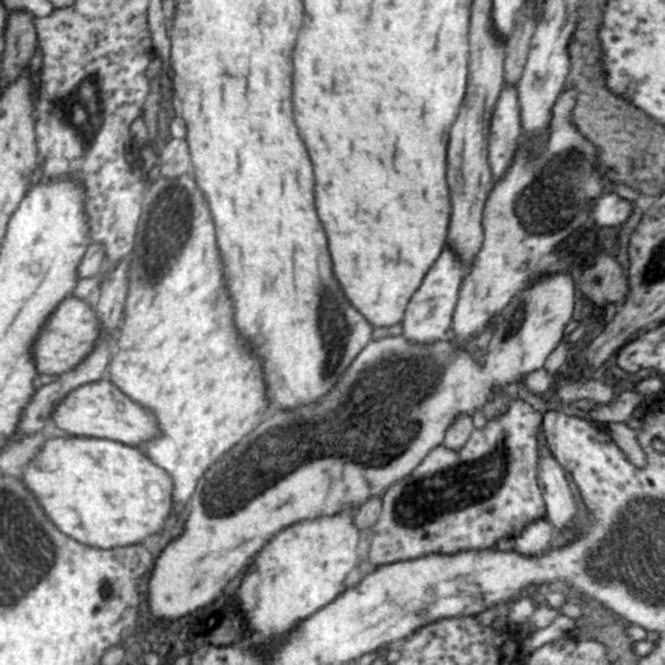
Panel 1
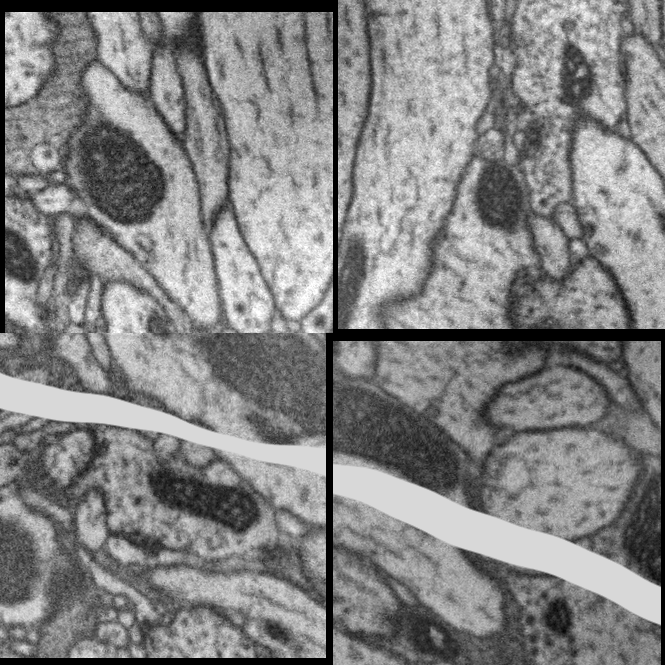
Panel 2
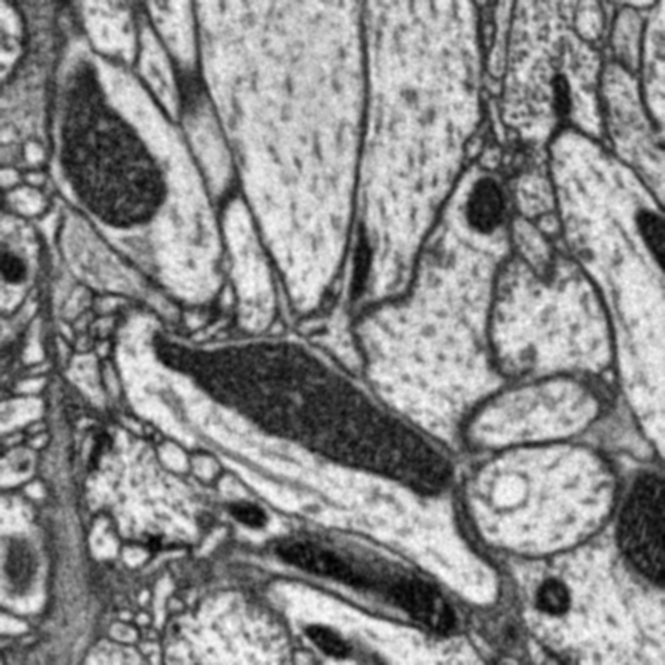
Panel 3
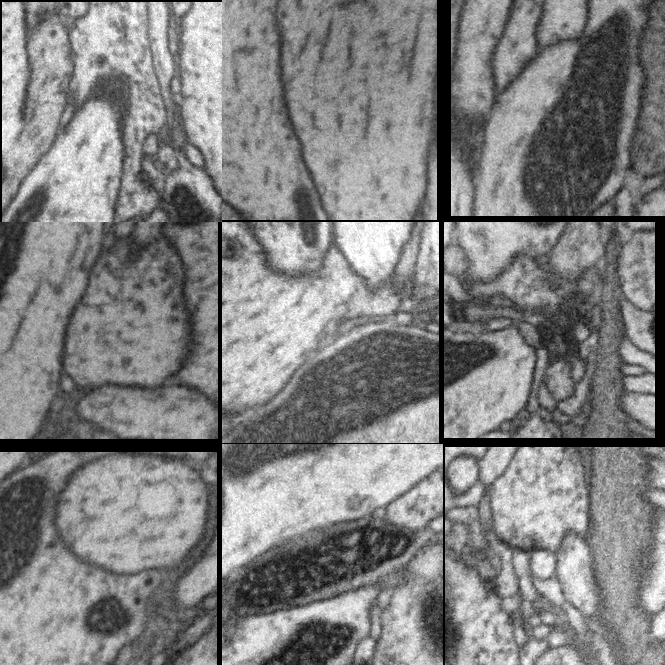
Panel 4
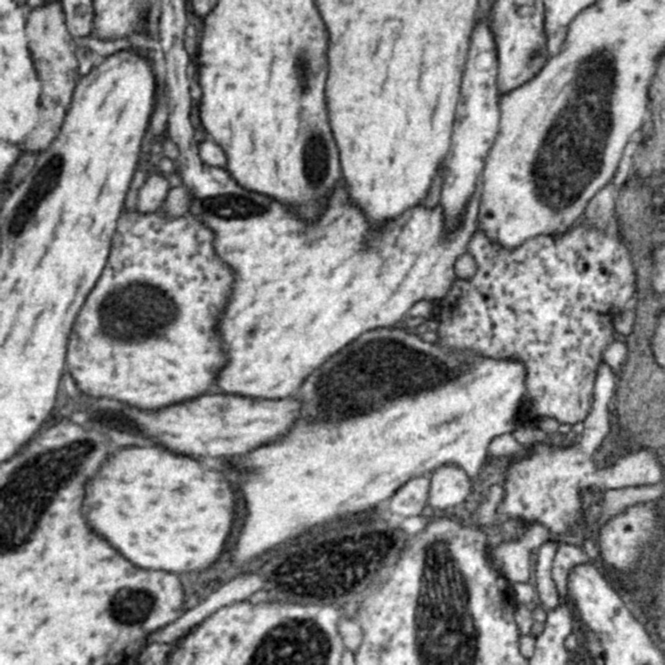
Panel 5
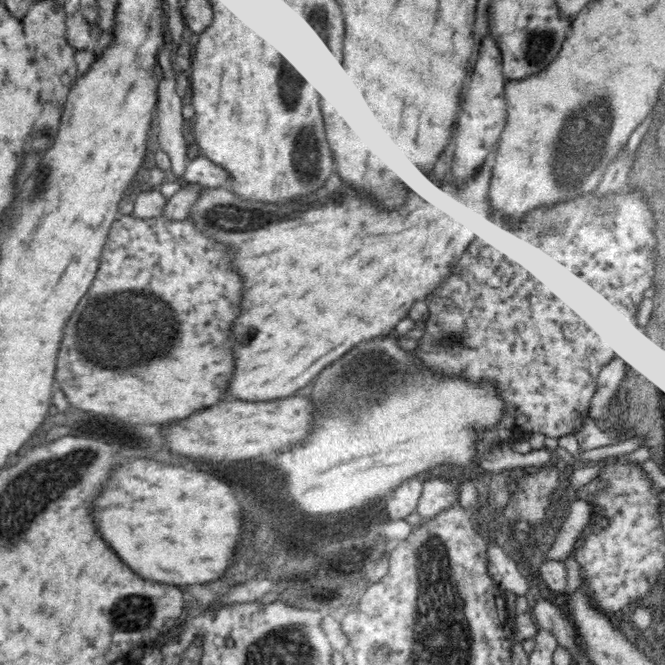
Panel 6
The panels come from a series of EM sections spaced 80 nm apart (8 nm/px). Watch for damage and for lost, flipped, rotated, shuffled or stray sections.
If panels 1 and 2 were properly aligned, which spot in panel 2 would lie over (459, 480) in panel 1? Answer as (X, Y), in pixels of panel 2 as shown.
(196, 487)

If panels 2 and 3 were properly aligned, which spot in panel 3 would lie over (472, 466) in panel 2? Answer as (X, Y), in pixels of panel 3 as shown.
(471, 480)

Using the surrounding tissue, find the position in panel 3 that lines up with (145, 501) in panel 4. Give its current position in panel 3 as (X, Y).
(516, 493)

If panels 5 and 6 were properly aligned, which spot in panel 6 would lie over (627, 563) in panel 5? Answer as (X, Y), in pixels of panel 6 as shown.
(616, 575)

